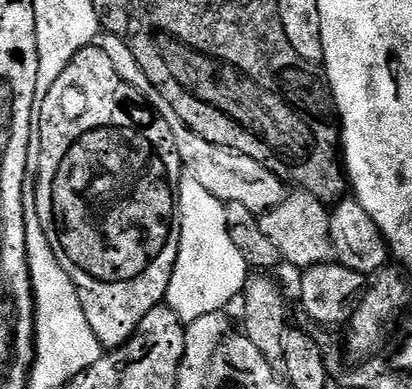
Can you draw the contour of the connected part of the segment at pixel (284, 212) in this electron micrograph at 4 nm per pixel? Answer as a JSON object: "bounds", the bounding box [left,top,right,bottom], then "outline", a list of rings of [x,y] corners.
{"bounds":[258,190,333,270],"outline":[[[292,190],[285,195],[277,208],[263,213],[258,220],[262,234],[278,246],[283,263],[293,264],[296,270],[303,270],[315,264],[326,264],[333,259],[332,235],[330,234],[330,208],[314,194]]]}

